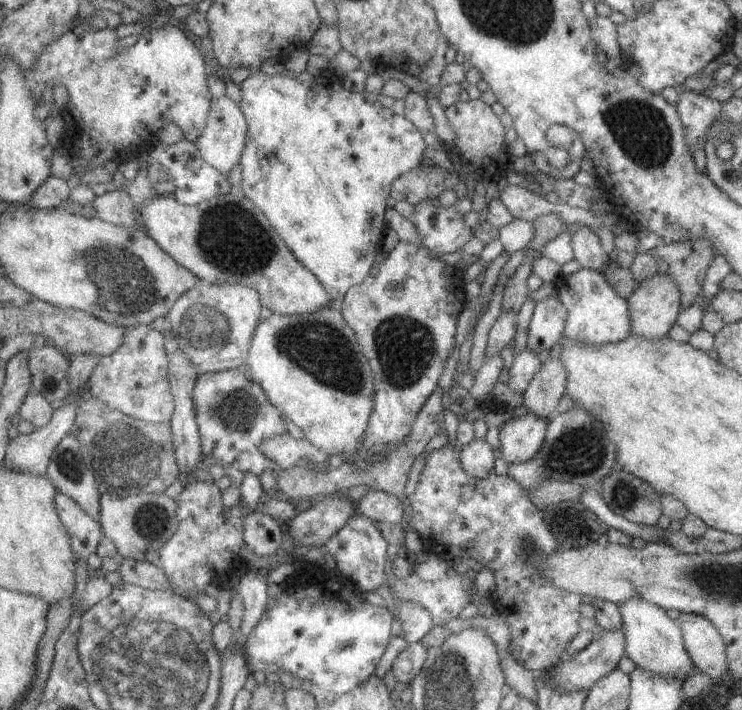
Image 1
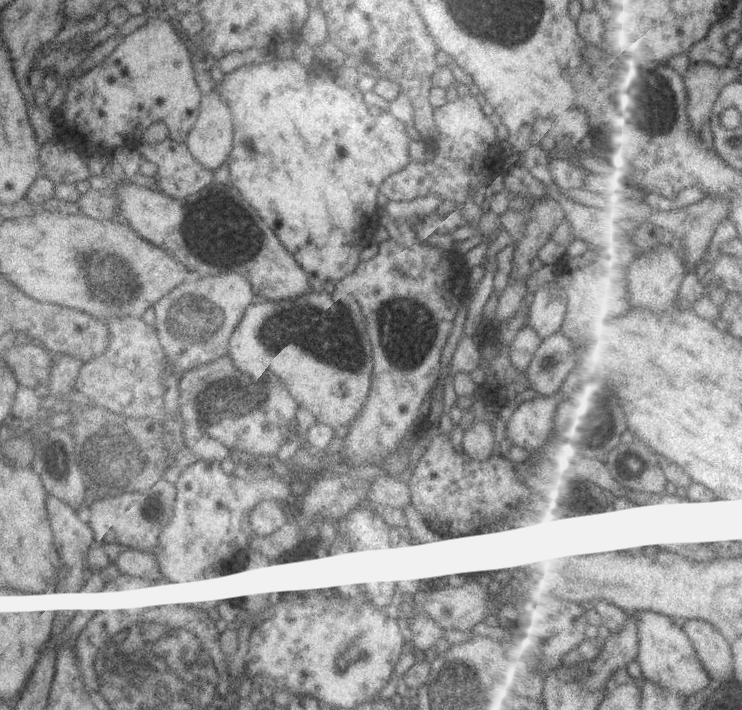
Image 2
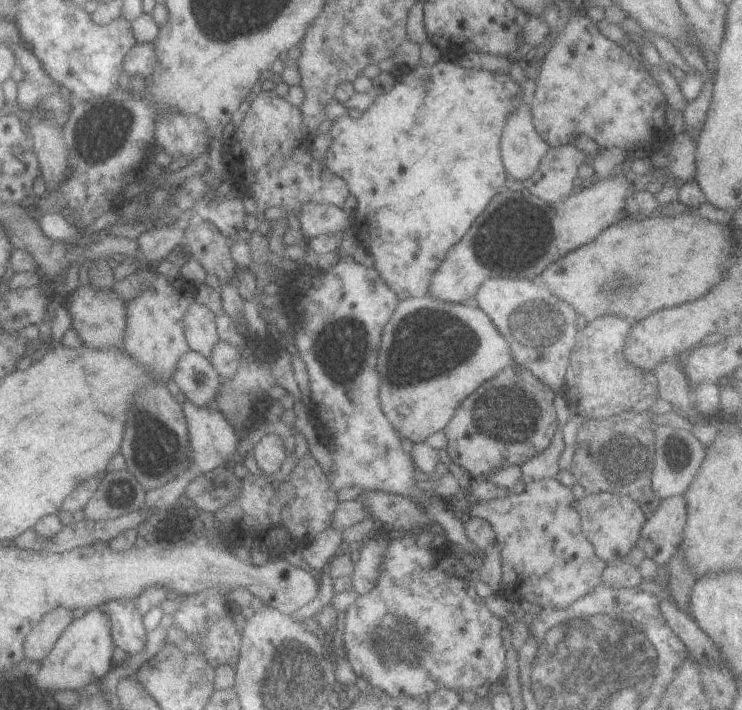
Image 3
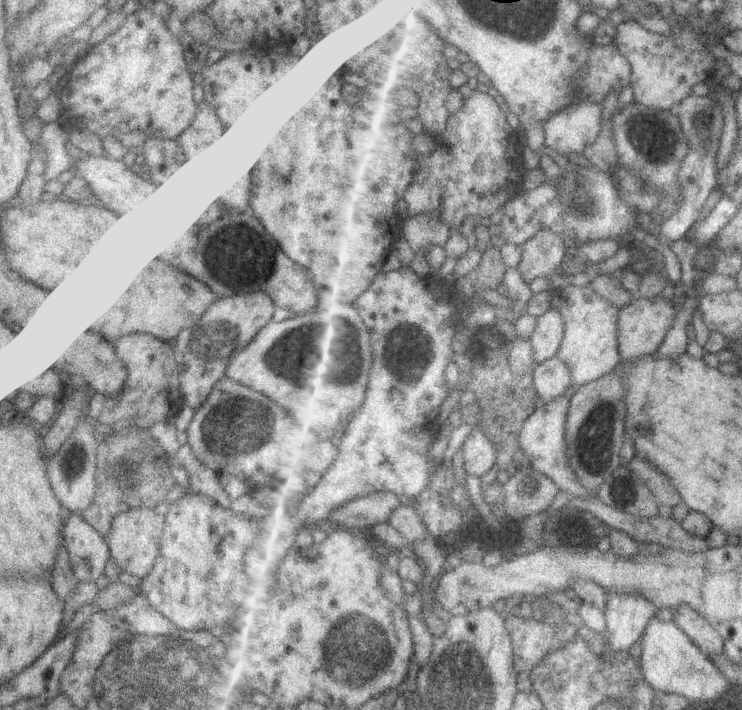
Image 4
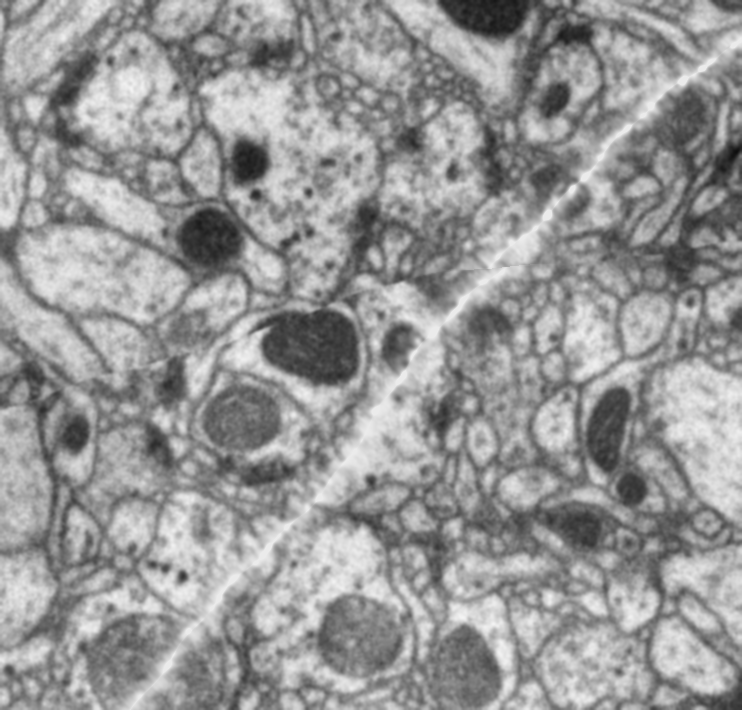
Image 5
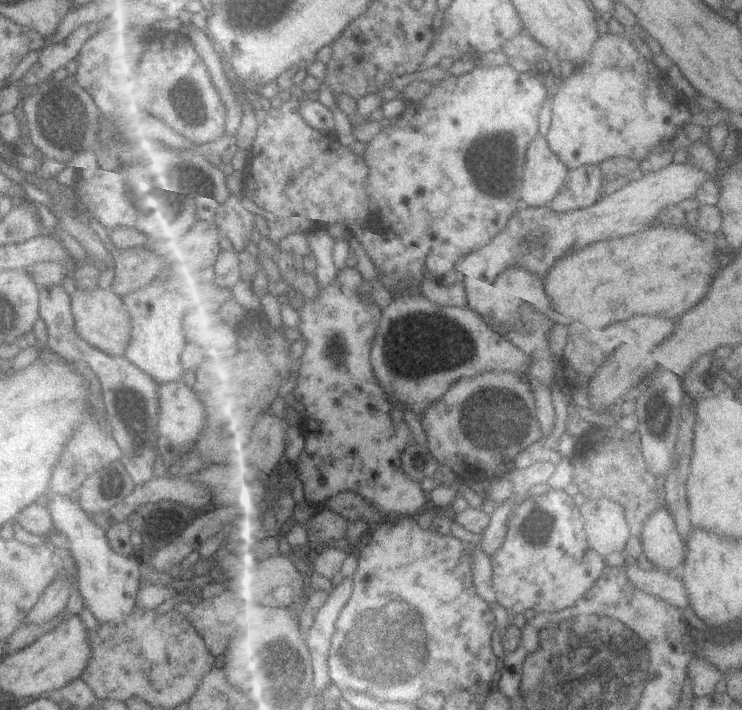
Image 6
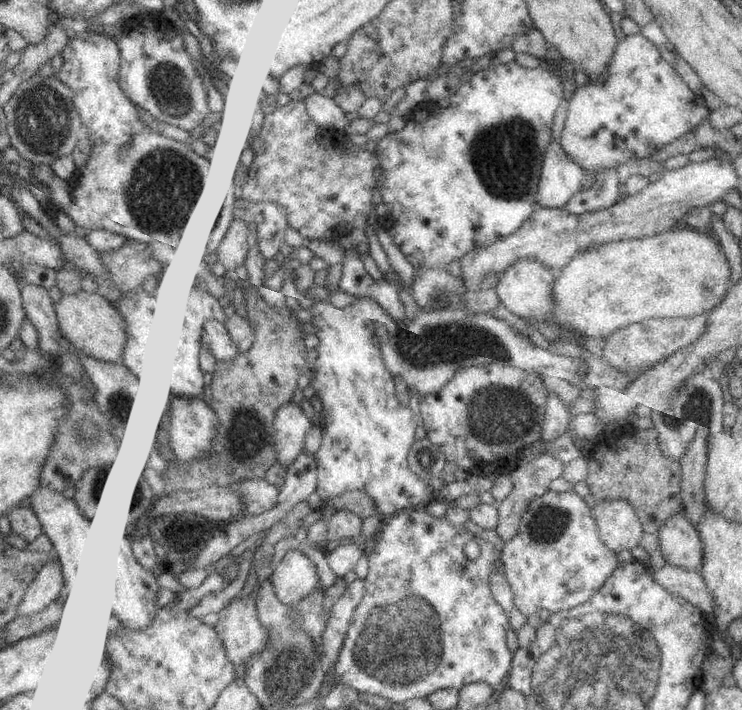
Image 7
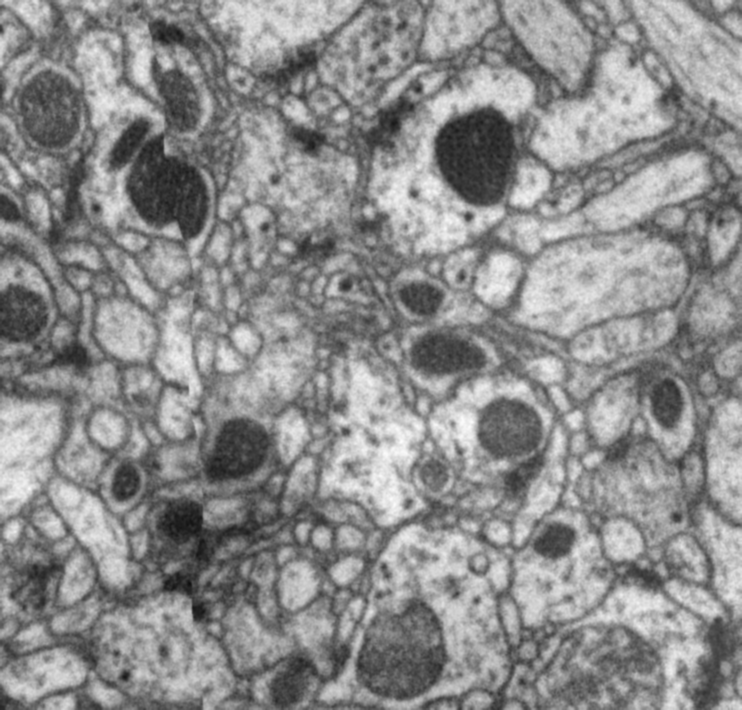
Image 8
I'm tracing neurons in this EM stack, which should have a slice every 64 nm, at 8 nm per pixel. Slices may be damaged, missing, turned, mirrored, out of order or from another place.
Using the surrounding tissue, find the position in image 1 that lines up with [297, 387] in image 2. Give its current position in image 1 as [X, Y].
[293, 409]

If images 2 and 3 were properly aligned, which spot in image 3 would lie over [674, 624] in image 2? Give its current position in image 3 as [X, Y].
[78, 615]

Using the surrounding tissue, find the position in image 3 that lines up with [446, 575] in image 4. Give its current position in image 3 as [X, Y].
[306, 570]

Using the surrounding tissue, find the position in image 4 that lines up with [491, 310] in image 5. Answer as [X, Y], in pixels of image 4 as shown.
[486, 322]

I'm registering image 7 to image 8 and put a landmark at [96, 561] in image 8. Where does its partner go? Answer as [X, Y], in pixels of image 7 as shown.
[68, 563]

